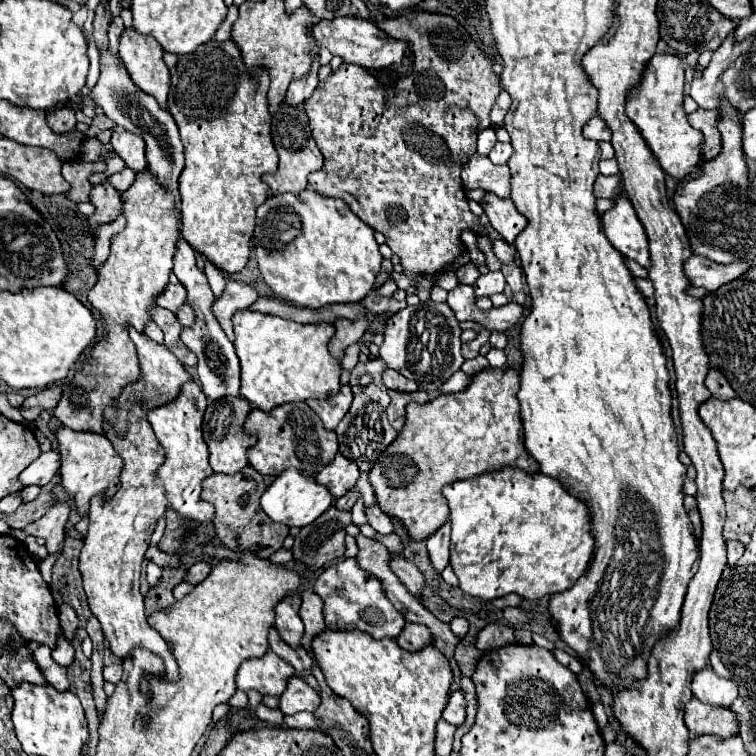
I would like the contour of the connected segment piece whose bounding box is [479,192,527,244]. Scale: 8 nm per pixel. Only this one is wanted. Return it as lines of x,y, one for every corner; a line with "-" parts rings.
487,192
479,204
483,206
489,224
495,228
495,232
501,234
501,238
507,244
513,244
515,238
521,234
521,230
527,226
527,218
517,212
511,198
505,200
493,192

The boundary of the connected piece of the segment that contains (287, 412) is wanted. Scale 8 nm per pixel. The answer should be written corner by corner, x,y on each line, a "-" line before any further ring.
289,402
275,406
269,412
253,408
245,430
257,436
257,444
247,450
249,466
263,476
279,476
285,468
293,466
303,476
317,476
337,454
337,436
327,430
317,414
305,402

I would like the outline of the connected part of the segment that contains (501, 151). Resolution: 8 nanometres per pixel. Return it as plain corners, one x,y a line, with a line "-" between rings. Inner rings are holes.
497,142
497,144
493,146
493,150
489,152
489,160
491,160
493,164
507,164
507,160
511,158
511,154
513,154
513,146
511,146
511,144
501,144
501,142

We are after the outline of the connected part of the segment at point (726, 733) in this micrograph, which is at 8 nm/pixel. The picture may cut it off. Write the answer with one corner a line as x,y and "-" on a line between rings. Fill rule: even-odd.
691,698
685,706
685,724
689,732
701,736
715,734
719,738
729,738
735,736
739,730
737,716
731,710
703,704
697,698

